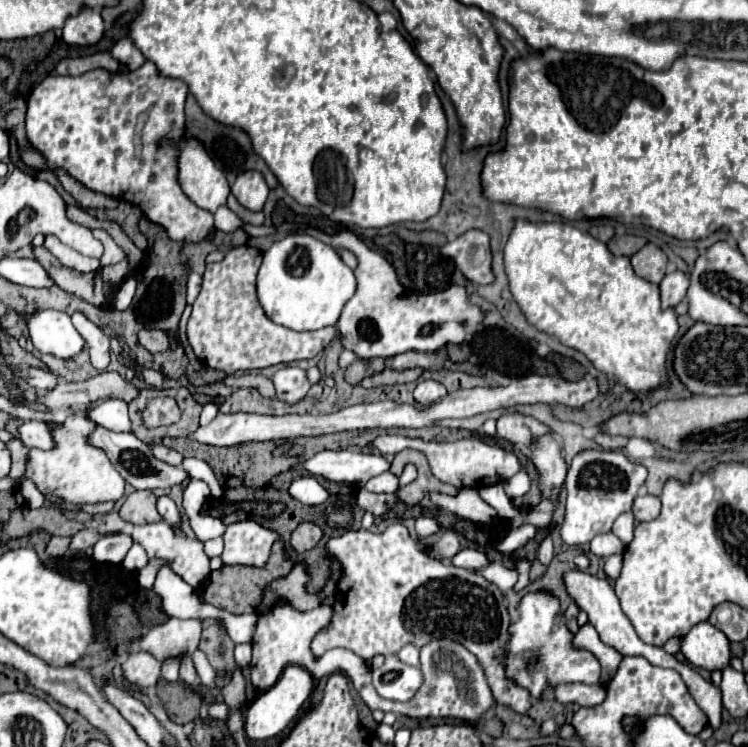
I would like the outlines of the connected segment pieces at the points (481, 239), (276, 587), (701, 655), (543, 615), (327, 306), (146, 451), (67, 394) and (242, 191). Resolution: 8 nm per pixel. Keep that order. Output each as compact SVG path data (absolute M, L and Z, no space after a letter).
M468 230L458 236L454 242L448 242L440 248L442 256L448 256L456 262L458 270L474 284L492 284L492 254L490 238L482 230Z
M298 562L288 576L282 578L274 578L266 590L262 592L262 602L258 606L258 612L266 612L270 606L276 604L276 600L290 600L294 602L294 606L298 606L298 610L310 610L314 606L320 606L326 598L330 598L334 594L334 582L328 580L324 584L322 590L318 592L310 592L308 584L310 584L312 576L308 572L308 566L304 562Z
M700 622L686 636L680 638L680 650L690 664L704 670L724 670L730 666L730 640L710 622Z
M548 592L526 594L520 602L520 618L510 626L510 658L506 674L524 686L532 698L538 698L546 684L556 686L562 682L582 682L582 684L598 684L602 676L602 666L596 656L588 650L572 648L572 634L564 626L564 618L560 616L558 598Z
M294 234L286 236L272 244L268 252L264 252L264 260L258 272L258 300L266 312L266 316L290 330L296 332L308 332L308 330L320 330L326 326L334 326L338 322L338 316L344 308L344 304L356 294L356 278L354 272L340 260L336 250L312 236L306 234Z
M98 426L94 430L94 434L90 436L90 442L94 442L94 446L102 448L108 458L114 462L116 470L126 478L128 484L132 484L136 490L154 490L154 488L170 488L170 486L178 486L182 480L186 480L186 472L182 468L176 466L168 466L166 462L160 462L152 456L152 450L148 448L148 444L144 444L142 440L138 440L134 434L130 432L112 432L106 430L102 426Z
M102 372L84 382L60 380L52 390L44 394L38 392L36 402L48 410L58 410L58 408L68 408L76 404L86 406L108 398L120 398L126 404L130 404L134 398L138 398L138 394L140 394L140 388L136 388L130 380L122 378L118 372Z
M248 170L236 178L232 186L232 194L240 202L240 206L248 208L250 212L260 212L268 198L268 186L260 172Z

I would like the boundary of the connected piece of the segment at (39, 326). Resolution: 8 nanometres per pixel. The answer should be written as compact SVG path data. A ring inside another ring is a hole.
M40 310L28 320L28 336L32 344L42 354L52 354L62 360L70 360L86 348L86 340L72 326L70 316L58 310Z

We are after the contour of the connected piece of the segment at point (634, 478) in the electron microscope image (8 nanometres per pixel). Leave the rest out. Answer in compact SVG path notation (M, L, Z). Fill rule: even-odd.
M584 450L574 456L566 476L566 518L562 524L562 540L568 546L590 542L596 534L608 532L614 520L632 508L640 486L646 482L646 466L628 460L622 452Z

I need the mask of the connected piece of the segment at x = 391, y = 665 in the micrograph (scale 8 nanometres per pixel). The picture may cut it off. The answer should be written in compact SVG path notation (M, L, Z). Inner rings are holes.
M386 656L382 668L374 670L374 688L388 700L410 700L422 684L422 672L416 666L402 664L396 656Z

